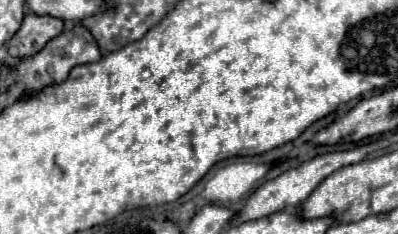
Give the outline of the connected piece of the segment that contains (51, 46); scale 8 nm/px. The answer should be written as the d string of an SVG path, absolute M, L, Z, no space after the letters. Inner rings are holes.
M76 24L72 30L66 30L60 36L56 36L52 42L48 42L48 46L44 46L44 50L40 50L34 58L22 60L20 66L16 68L16 80L24 82L26 92L40 90L40 86L62 82L68 76L68 72L72 70L72 66L98 62L100 58L102 58L102 54L100 54L98 42L92 36L92 32L88 28L84 28L82 24Z

